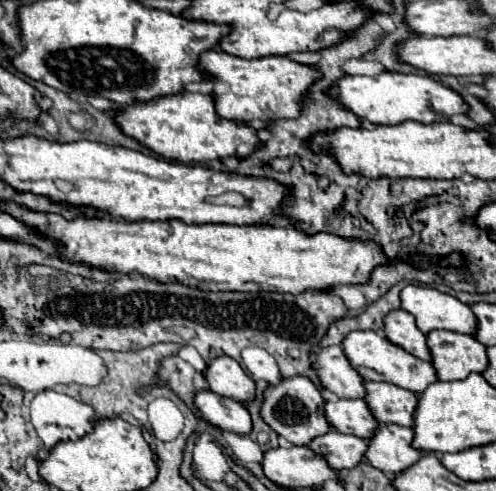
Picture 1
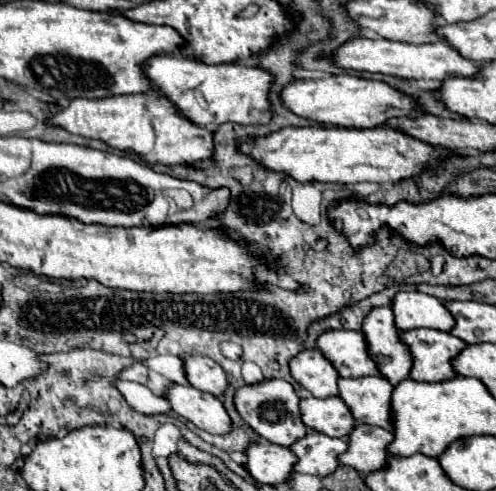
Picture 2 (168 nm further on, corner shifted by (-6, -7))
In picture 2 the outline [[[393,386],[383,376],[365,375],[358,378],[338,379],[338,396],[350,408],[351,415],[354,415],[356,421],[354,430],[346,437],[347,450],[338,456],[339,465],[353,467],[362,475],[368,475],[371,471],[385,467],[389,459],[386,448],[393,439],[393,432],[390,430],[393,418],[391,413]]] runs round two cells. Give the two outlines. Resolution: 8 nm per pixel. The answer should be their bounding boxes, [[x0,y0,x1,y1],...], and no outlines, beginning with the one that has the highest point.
[[338,375,393,430],[338,422,393,475]]

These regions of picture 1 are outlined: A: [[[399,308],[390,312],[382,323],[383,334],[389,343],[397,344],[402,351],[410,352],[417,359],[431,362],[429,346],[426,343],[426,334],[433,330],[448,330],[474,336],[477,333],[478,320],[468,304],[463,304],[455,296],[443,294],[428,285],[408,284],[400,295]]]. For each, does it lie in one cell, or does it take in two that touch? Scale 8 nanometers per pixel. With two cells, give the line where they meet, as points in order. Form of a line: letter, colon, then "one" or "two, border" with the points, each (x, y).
A: two, border (399, 308), (401, 307), (406, 310), (425, 334)

